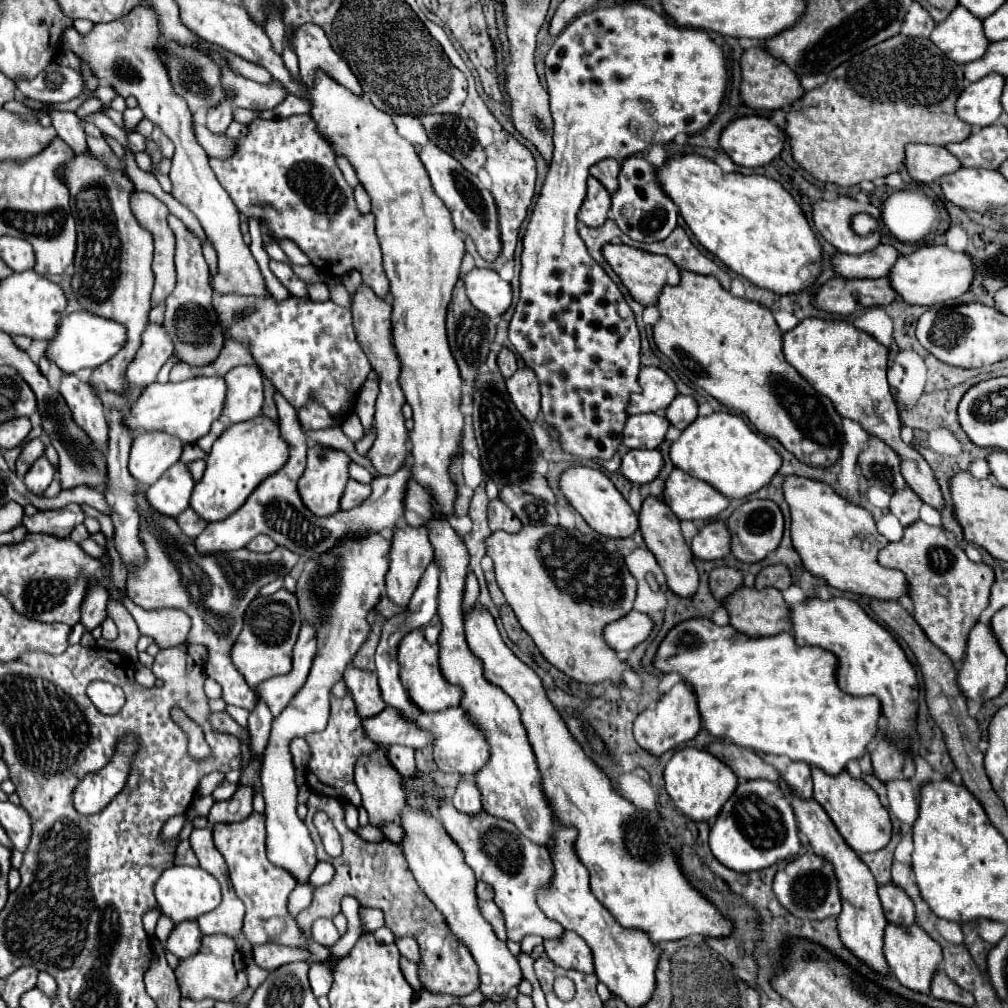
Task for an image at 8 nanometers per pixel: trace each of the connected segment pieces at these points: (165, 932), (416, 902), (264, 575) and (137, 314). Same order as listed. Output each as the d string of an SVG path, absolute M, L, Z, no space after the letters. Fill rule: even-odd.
M161 914L161 916L159 916L159 922L157 922L155 928L154 936L160 942L165 942L169 934L171 934L171 930L173 930L173 926L175 926L175 924L173 924L173 922L171 922L171 920L169 920L169 918L165 916L165 914Z
M311 794L307 808L309 808L309 814L305 818L305 824L313 834L313 842L317 846L319 860L329 860L335 866L335 876L329 884L315 888L311 906L295 916L299 928L303 930L303 936L307 940L313 940L311 938L313 922L319 918L333 919L333 916L341 912L341 899L346 895L353 896L361 902L361 906L383 910L385 926L393 932L395 938L411 936L417 940L421 954L418 972L423 988L431 992L453 994L453 996L465 996L465 994L471 994L473 990L477 990L479 976L477 976L477 964L473 962L473 956L469 954L469 950L465 950L465 946L461 946L461 942L457 942L457 938L453 938L451 930L447 928L441 912L433 906L433 902L429 902L429 898L425 898L425 894L421 894L413 874L409 874L409 866L405 862L403 850L397 844L391 844L389 840L383 844L369 844L357 832L351 832L345 826L345 812L337 798ZM315 810L327 812L329 818L333 820L337 832L341 834L343 854L339 858L329 858L329 854L323 850L317 828L313 826Z
M139 490L139 494L141 516L145 518L145 522L141 524L141 536L145 538L149 562L131 572L131 578L127 580L129 598L145 610L183 610L193 620L187 642L207 648L205 672L209 678L221 684L223 700L227 704L253 710L255 694L253 690L249 690L249 684L245 682L241 672L233 666L229 650L237 634L241 632L243 612L247 610L249 602L259 594L259 588L289 574L291 568L299 562L299 556L285 546L277 546L267 554L257 554L243 548L229 554L213 554L209 558L201 558L193 550L193 538L185 538L181 534L175 518L161 518L159 514L153 514L153 510L149 510L149 504L145 502L143 490Z
M91 154L75 156L69 166L61 170L69 192L71 212L77 222L77 252L73 262L71 288L83 310L101 318L115 320L125 326L127 342L109 362L101 364L91 374L91 384L103 384L107 390L123 394L121 374L139 350L141 334L147 326L149 298L153 290L153 236L135 220L129 194L135 190L133 182L121 172L109 172Z

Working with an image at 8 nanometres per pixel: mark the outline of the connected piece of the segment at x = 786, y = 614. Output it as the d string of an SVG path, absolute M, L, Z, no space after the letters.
M741 586L741 590L735 590L727 600L725 606L729 610L731 616L731 626L747 636L773 636L777 632L791 632L793 630L793 622L791 622L791 608L789 604L783 600L781 592L777 592L775 588L765 588L765 590L755 590L755 588L747 588Z

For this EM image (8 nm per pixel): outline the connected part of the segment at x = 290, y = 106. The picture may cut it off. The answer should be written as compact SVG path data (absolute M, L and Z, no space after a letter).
M289 94L279 106L275 106L273 110L267 110L261 114L261 118L287 118L287 116L293 116L293 114L309 114L311 104L299 96L293 96Z

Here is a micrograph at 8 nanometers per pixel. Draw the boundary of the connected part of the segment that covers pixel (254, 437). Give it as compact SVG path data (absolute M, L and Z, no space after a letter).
M259 414L249 422L231 424L213 444L207 456L205 474L199 482L195 482L189 506L207 522L225 520L247 500L255 486L269 474L277 472L287 458L287 444L281 438L279 426L269 422L269 418L261 418Z

